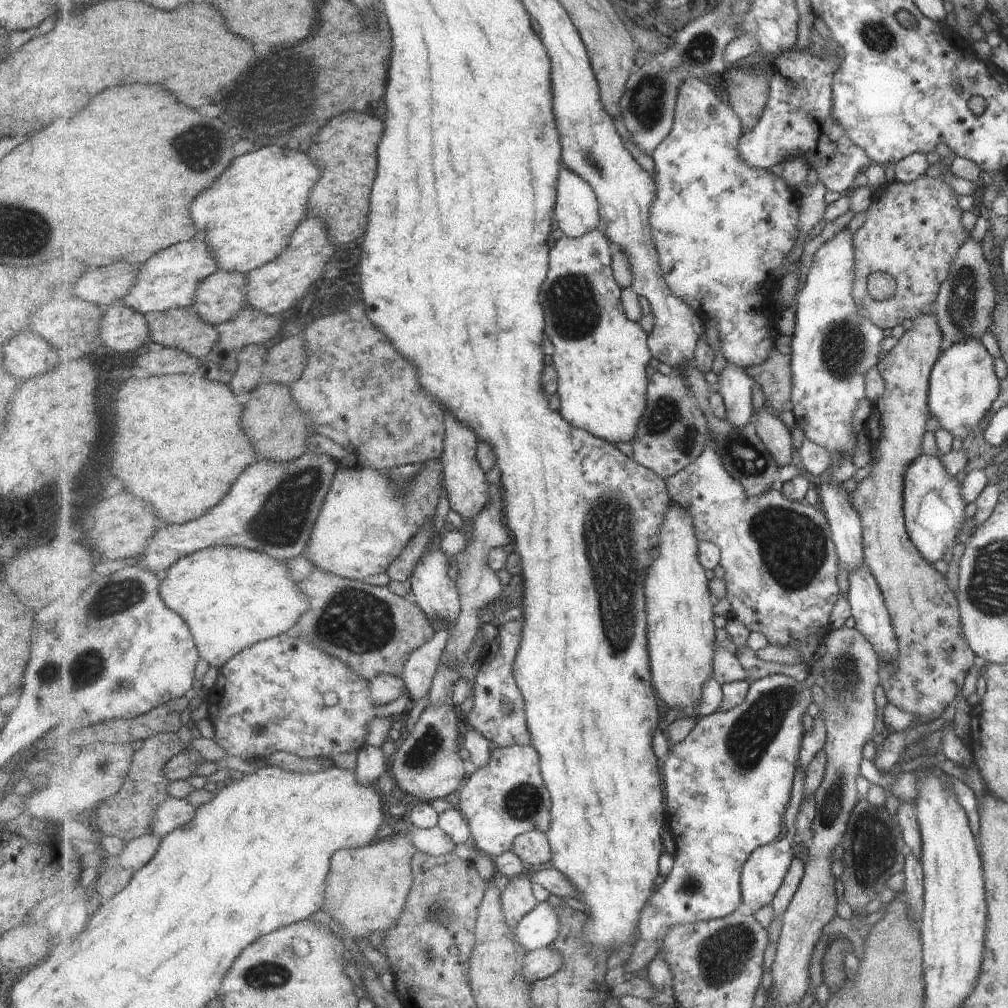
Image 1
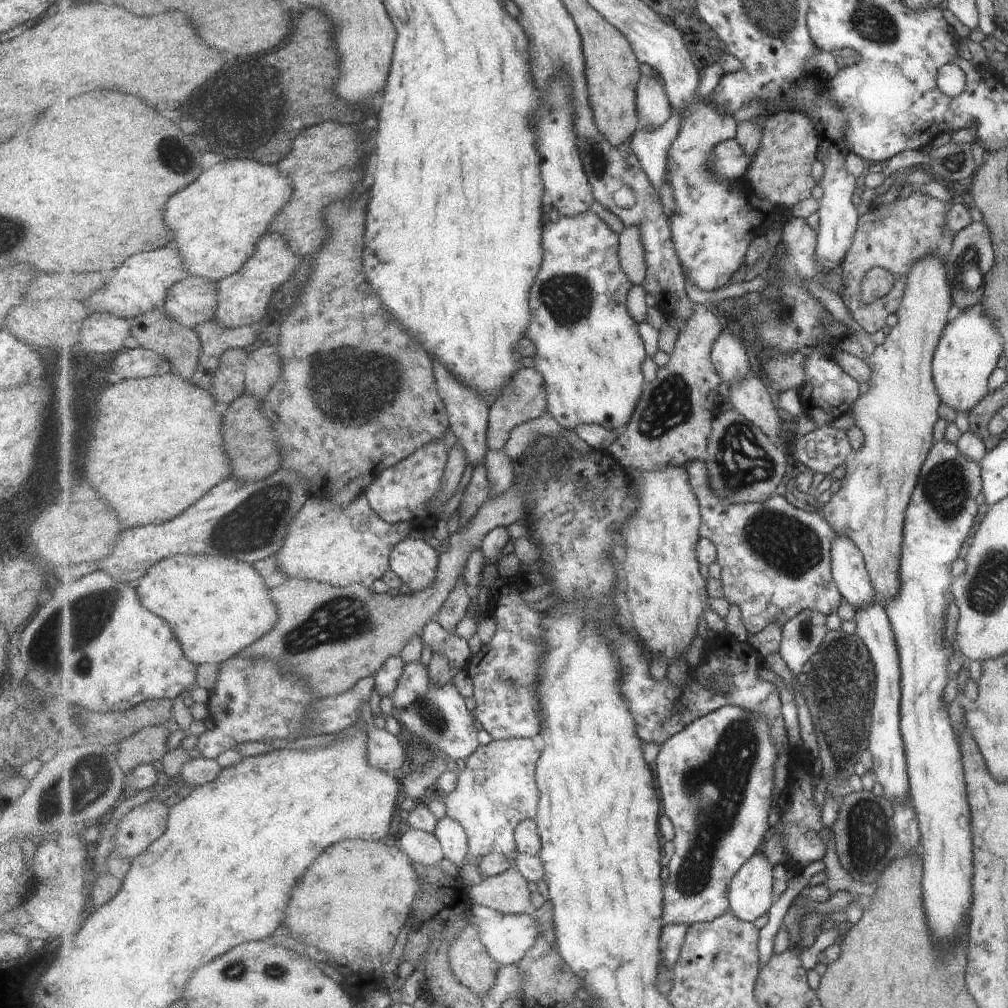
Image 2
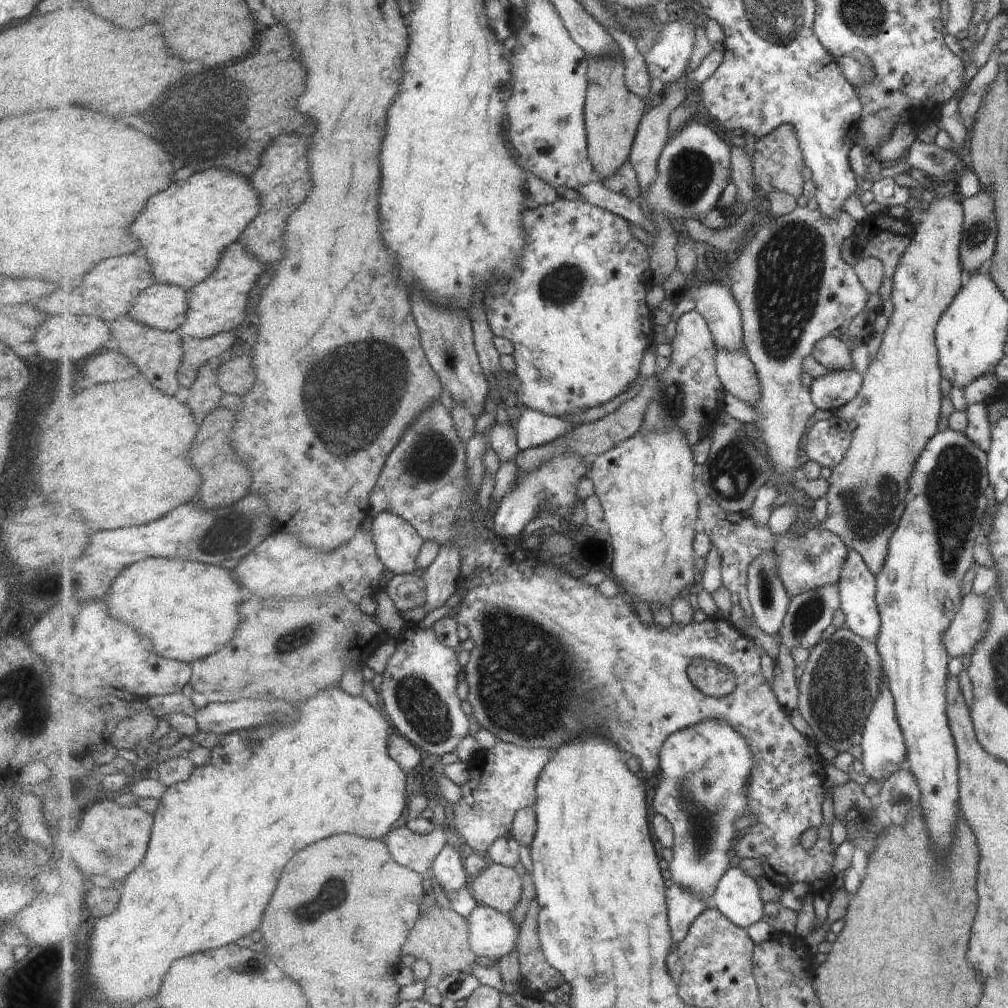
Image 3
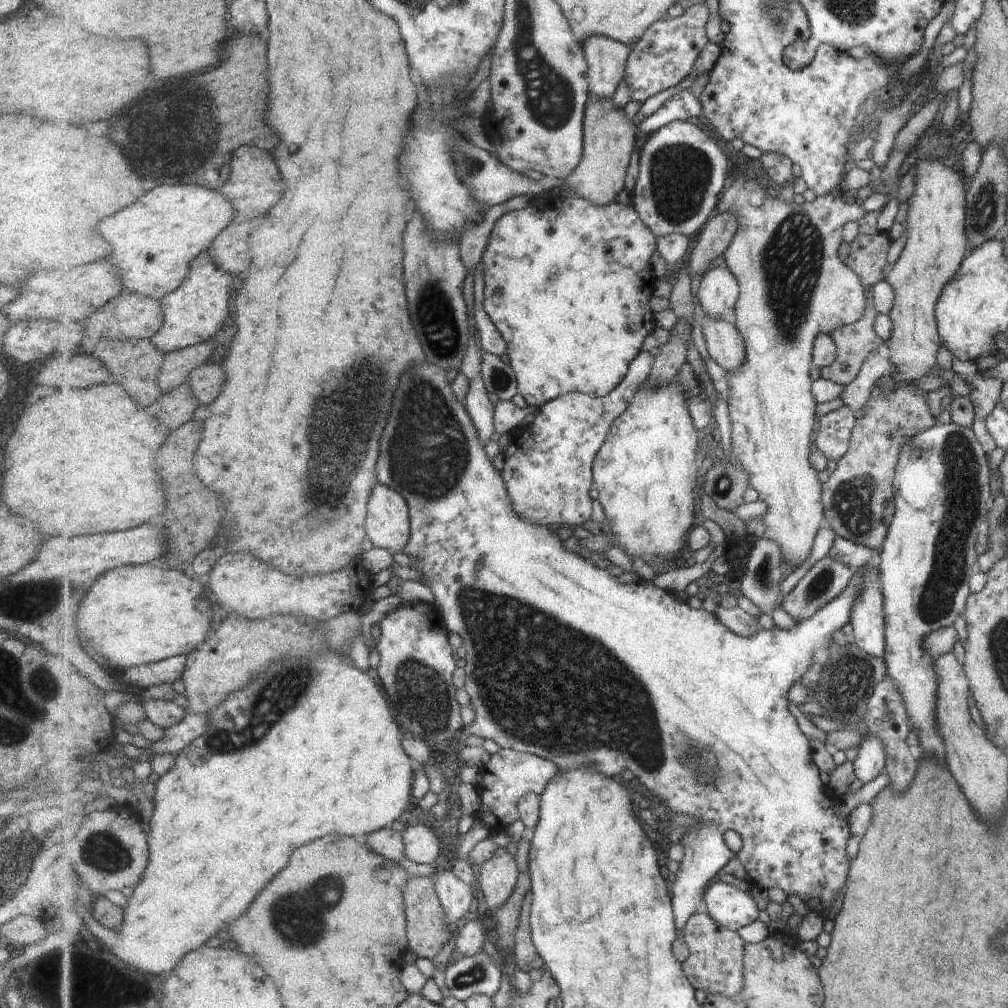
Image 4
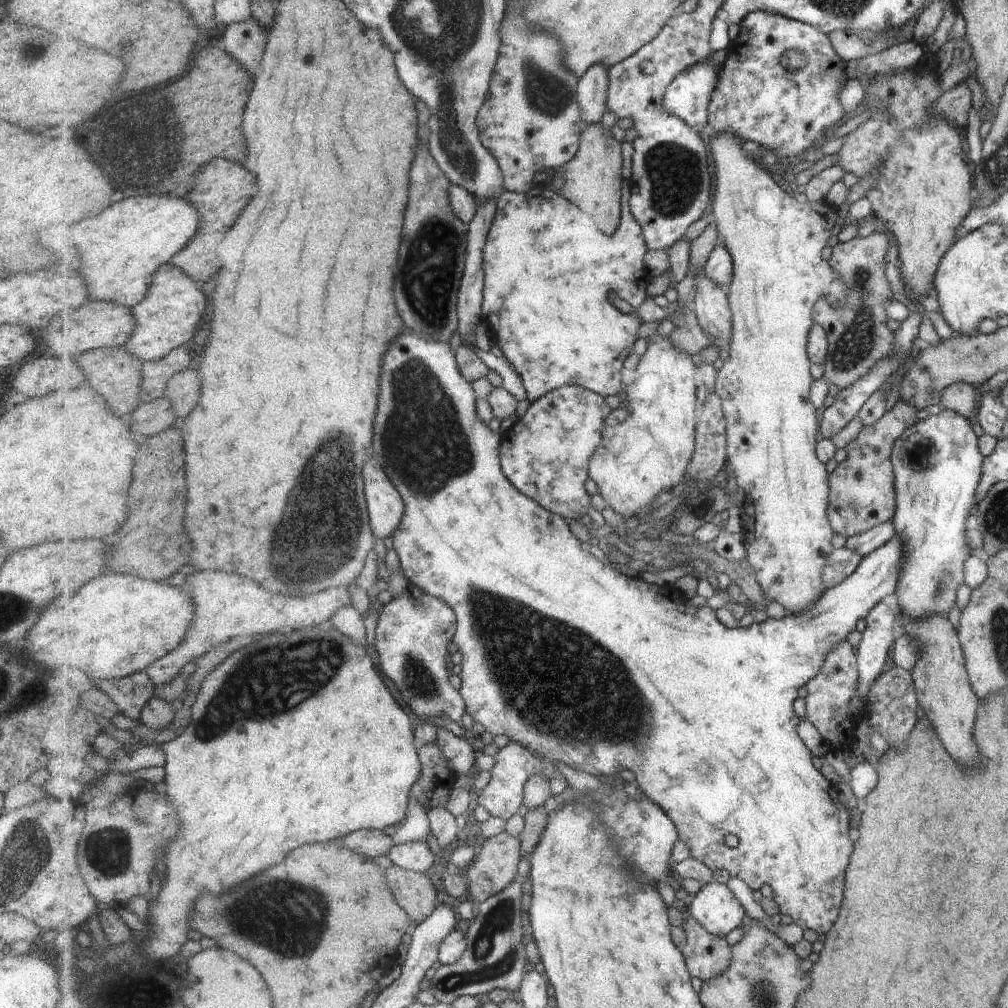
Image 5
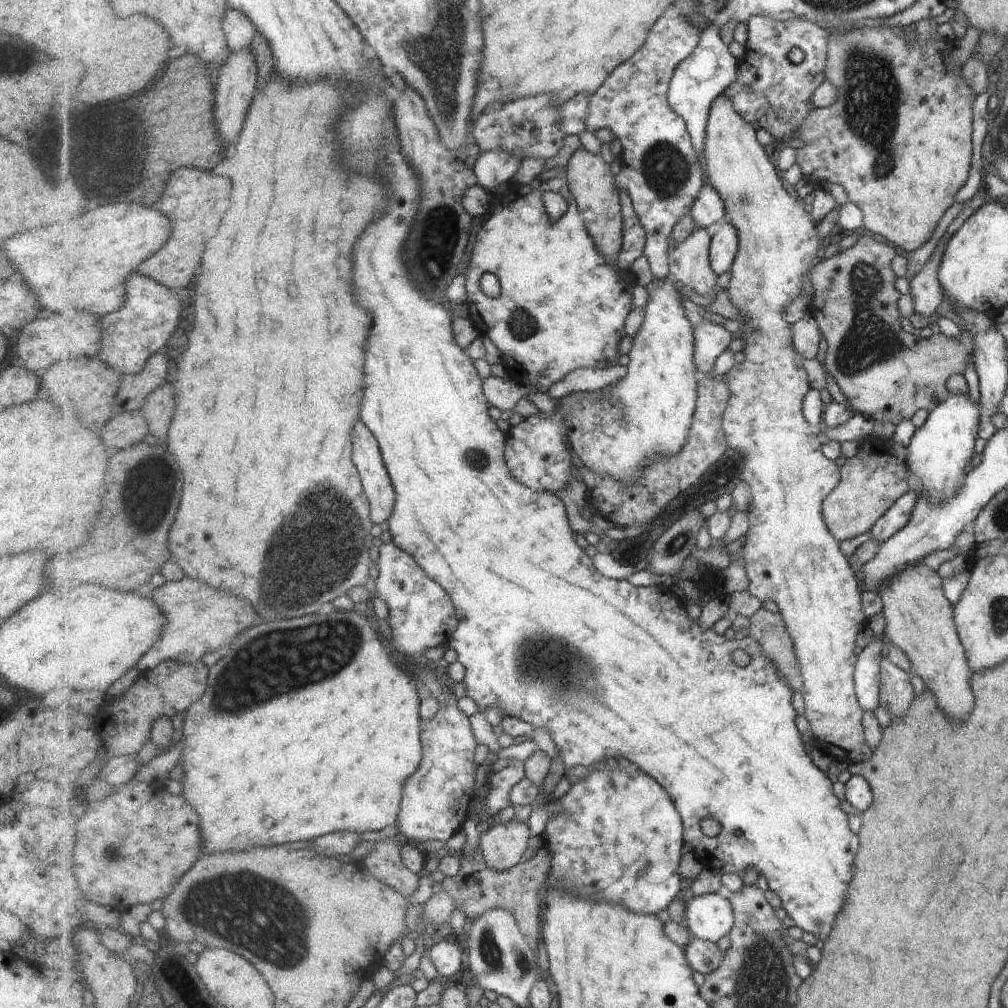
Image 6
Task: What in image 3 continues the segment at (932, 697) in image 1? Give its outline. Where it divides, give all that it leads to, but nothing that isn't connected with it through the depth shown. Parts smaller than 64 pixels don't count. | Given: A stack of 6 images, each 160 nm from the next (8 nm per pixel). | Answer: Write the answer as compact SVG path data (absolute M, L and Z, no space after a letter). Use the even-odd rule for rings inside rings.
M950 187L947 197L937 199L936 197L930 196L930 194L926 196L923 217L919 223L914 226L913 238L906 250L903 251L898 262L897 270L894 272L894 279L892 280L893 290L890 292L889 298L893 310L889 315L885 330L883 330L880 336L879 348L877 348L875 354L872 356L867 370L863 375L862 390L851 399L850 403L847 403L837 410L837 414L847 416L850 420L853 420L856 428L852 431L851 446L845 458L832 470L831 476L827 479L829 482L829 489L826 496L829 501L829 506L824 526L827 530L840 536L846 542L849 550L855 551L862 557L873 576L876 576L876 574L882 570L883 563L886 560L890 536L895 530L895 527L898 526L898 520L904 509L904 498L908 487L907 481L911 471L914 470L915 461L919 453L923 450L925 443L938 431L938 418L940 415L940 402L942 397L939 391L939 382L941 382L942 376L937 364L938 358L936 353L934 326L937 324L943 311L948 307L948 304L953 300L954 294L960 289L961 276L959 274L961 274L962 270L958 257L958 244L962 229L962 216L963 211L959 203L959 196L957 196L953 188Z

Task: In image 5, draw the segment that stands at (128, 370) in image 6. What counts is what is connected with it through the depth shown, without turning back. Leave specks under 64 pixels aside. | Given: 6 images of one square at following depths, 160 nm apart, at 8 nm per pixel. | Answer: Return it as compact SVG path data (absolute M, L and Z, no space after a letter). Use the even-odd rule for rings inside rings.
M167 263L159 267L147 296L132 308L138 325L125 346L145 362L165 359L175 349L191 345L207 310L207 298L201 284L177 265Z

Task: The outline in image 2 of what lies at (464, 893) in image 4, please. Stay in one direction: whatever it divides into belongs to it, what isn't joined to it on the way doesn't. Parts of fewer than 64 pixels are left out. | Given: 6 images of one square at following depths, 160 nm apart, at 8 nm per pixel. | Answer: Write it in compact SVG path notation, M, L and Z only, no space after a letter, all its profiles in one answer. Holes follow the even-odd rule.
M446 814L438 819L434 833L441 841L446 858L460 870L470 851L469 839L463 826Z

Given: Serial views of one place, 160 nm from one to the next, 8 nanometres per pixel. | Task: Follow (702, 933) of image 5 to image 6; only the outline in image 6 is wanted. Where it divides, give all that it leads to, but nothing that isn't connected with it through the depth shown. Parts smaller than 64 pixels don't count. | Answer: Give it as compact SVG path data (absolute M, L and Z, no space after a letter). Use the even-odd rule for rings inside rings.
M693 937L685 951L690 965L705 976L717 971L723 964L724 952L716 942Z

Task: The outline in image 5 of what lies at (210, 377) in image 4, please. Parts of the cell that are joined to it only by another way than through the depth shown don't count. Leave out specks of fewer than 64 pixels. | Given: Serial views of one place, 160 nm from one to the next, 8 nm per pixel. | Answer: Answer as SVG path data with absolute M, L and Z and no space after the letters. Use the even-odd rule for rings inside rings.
M185 369L183 372L172 376L165 397L172 402L172 409L176 414L176 418L189 416L195 410L195 406L199 404L199 398L201 398L201 372L199 370Z

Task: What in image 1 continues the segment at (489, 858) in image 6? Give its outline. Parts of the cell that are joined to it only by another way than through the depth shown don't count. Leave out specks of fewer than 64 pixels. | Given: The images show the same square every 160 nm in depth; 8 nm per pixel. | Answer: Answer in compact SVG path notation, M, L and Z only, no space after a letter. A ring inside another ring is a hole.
M523 876L511 880L502 892L502 903L507 924L515 929L539 903L531 890L530 878Z

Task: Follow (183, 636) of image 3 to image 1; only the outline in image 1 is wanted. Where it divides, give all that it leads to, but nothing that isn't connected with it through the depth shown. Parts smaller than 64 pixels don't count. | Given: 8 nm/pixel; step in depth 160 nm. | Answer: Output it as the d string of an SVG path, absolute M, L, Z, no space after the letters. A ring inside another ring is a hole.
M211 547L179 559L162 580L160 593L163 602L190 625L203 660L218 670L246 648L267 638L291 633L289 630L310 608L307 596L299 590L299 582L283 560L247 547Z

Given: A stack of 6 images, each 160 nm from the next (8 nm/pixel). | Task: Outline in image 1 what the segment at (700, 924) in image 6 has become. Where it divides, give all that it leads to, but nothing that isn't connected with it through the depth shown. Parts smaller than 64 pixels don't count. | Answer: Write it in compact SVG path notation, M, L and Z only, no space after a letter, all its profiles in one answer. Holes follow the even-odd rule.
M795 826L789 828L789 832L783 834L783 838L777 839L774 843L763 845L756 848L751 854L750 859L746 860L742 872L742 893L744 903L754 912L763 908L765 904L771 904L773 898L777 896L777 890L783 886L783 880L789 872L789 866L793 862L793 834L795 834Z

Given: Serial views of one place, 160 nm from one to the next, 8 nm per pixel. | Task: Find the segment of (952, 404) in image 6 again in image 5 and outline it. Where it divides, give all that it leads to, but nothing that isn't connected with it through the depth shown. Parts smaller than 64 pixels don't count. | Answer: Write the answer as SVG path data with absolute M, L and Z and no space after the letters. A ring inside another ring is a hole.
M949 409L917 421L907 428L907 432L902 433L903 436L899 435L899 444L895 444L894 456L894 496L899 496L899 508L894 508L895 520L890 520L895 535L905 542L906 552L906 562L893 592L898 599L898 616L928 619L939 615L947 618L955 605L955 589L964 582L963 563L968 557L969 548L965 543L965 530L973 523L970 517L975 508L974 496L984 458L979 452L969 421Z

